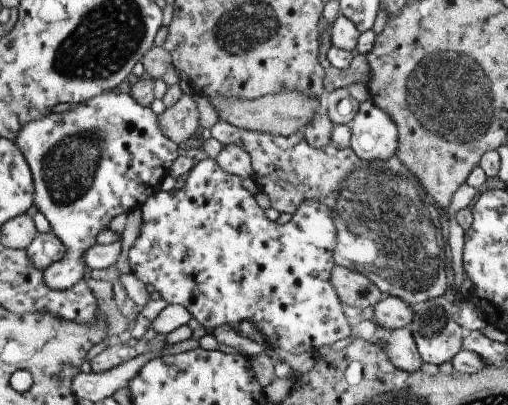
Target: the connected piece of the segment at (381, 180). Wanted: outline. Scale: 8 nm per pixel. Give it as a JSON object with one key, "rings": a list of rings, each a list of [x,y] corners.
{"rings":[[[220,120],[211,130],[212,137],[216,138],[218,141],[221,141],[225,146],[228,144],[236,144],[241,148],[244,148],[251,156],[253,168],[255,169],[254,179],[260,185],[262,193],[267,195],[271,203],[271,207],[276,209],[279,213],[293,213],[297,212],[297,209],[301,207],[302,204],[306,203],[308,200],[318,200],[326,205],[330,206],[330,209],[336,210],[333,213],[335,224],[337,225],[338,232],[338,241],[336,249],[334,252],[335,262],[338,265],[347,267],[351,270],[358,269],[358,273],[366,273],[366,277],[370,277],[370,281],[373,281],[387,296],[396,296],[402,298],[404,302],[410,305],[411,308],[416,309],[418,303],[422,303],[430,300],[430,297],[439,298],[448,291],[448,257],[446,257],[446,239],[442,239],[442,221],[440,221],[440,213],[442,213],[442,205],[438,205],[438,201],[434,199],[423,188],[422,181],[418,179],[417,174],[415,174],[407,165],[402,163],[402,158],[397,155],[390,159],[390,161],[380,161],[372,160],[366,161],[363,160],[357,153],[353,150],[352,147],[346,149],[340,149],[338,146],[335,146],[333,143],[329,146],[318,149],[310,143],[305,136],[303,131],[296,132],[291,136],[283,135],[274,135],[266,132],[259,132],[249,129],[244,129],[238,126],[235,126],[233,123],[227,122],[226,120]]]}

